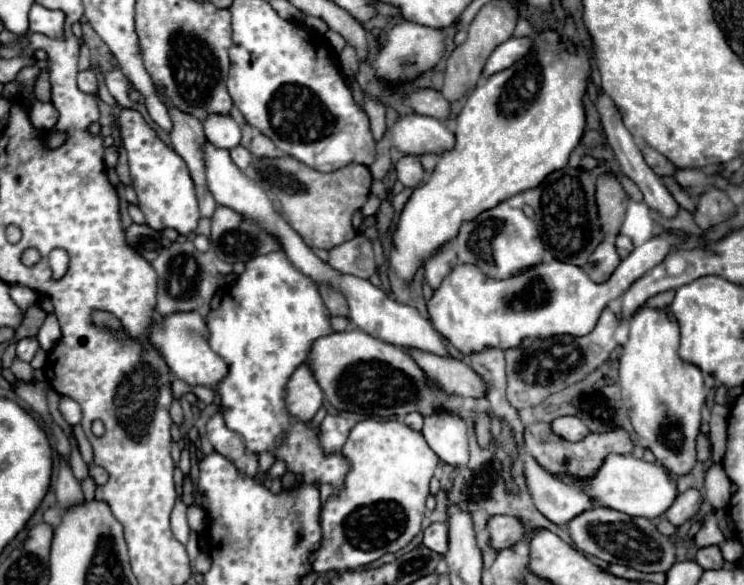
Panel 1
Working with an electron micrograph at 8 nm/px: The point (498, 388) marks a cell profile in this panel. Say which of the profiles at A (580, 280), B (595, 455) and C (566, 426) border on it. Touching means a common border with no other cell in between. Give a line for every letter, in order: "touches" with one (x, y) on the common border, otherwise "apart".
A: touches (485, 350)
B: touches (523, 438)
C: apart

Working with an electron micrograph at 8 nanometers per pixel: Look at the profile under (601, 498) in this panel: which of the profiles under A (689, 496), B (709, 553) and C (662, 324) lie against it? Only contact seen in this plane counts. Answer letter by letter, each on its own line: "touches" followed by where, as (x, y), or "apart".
A: touches (671, 504)
B: apart
C: touches (665, 469)

